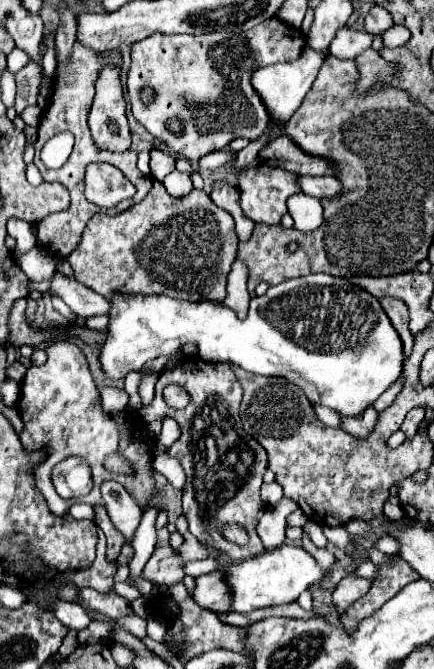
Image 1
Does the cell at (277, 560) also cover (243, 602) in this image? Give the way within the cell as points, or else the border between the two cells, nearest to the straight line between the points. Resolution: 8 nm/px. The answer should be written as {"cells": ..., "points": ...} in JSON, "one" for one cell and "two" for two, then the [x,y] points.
{"cells":"one","points":[[254,578]]}

